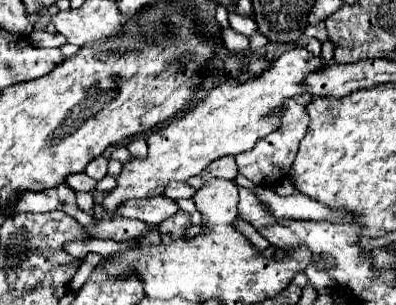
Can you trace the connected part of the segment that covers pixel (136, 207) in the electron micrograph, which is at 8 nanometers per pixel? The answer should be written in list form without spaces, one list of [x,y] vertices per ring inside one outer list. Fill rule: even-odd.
[[[149,197],[149,199],[129,199],[123,205],[119,205],[115,211],[103,209],[103,205],[93,205],[93,213],[97,219],[117,219],[117,217],[131,217],[139,221],[147,221],[151,225],[163,223],[167,217],[175,215],[179,211],[177,203],[169,197]]]

